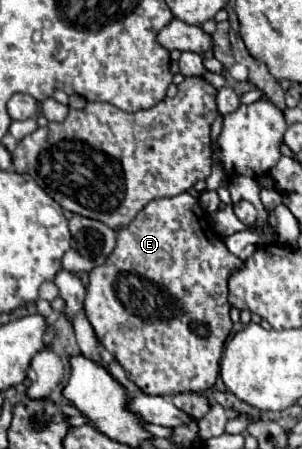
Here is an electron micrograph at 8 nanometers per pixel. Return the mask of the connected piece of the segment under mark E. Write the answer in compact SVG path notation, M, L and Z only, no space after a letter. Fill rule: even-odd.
M188 192L172 196L172 198L158 198L148 202L148 206L144 206L144 210L140 210L140 214L122 230L116 232L118 244L114 248L114 252L106 258L106 262L102 266L96 266L94 270L90 270L90 280L88 280L88 288L86 288L86 300L84 300L84 312L86 318L90 320L98 340L104 344L106 350L110 350L118 362L122 364L128 380L132 380L144 394L148 396L176 396L176 394L184 394L184 392L202 392L214 386L218 372L220 372L220 358L224 352L224 344L232 332L232 320L230 320L230 306L228 306L228 274L232 274L232 270L236 270L236 266L242 264L242 260L238 260L236 256L228 254L222 238L214 232L214 228L210 226L208 220L208 212L200 206L200 200L190 196Z

